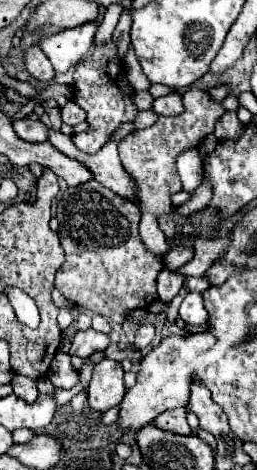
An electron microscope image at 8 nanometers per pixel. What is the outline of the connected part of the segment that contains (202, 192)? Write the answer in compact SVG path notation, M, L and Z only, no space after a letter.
M202 183L190 197L190 201L186 201L184 205L178 205L174 207L174 213L180 213L180 215L190 215L194 211L200 211L200 207L208 205L212 199L212 187L208 187L208 183Z

